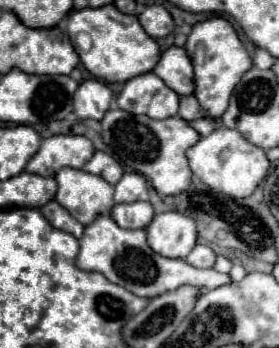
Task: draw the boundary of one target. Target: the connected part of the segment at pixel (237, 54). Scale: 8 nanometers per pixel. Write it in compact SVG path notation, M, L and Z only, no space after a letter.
M211 16L203 22L197 22L191 28L191 34L187 36L185 52L191 58L193 72L195 72L193 96L199 100L199 104L207 112L207 116L211 116L211 118L221 116L225 112L225 106L229 106L229 98L231 98L237 82L241 80L241 74L245 74L245 70L249 70L253 66L235 28L223 16Z

